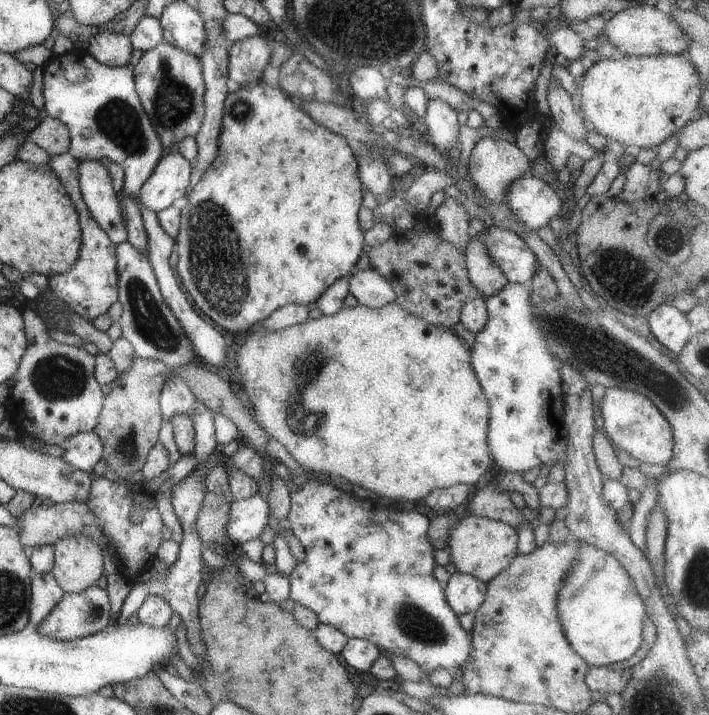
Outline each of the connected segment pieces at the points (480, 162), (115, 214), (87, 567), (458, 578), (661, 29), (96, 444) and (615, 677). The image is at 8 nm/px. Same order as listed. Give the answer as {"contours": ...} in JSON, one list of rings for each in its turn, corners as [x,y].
{"contours":[[[[490,136],[482,137],[472,146],[467,170],[476,188],[485,199],[489,200],[489,203],[508,203],[505,200],[507,186],[520,177],[531,176],[529,158],[515,142],[494,140]]],[[[79,161],[79,189],[92,218],[119,245],[127,240],[123,206],[116,199],[105,161]]],[[[74,535],[53,544],[52,576],[65,593],[84,592],[104,574],[102,550],[91,538]]],[[[453,573],[446,584],[444,594],[450,608],[458,615],[475,613],[484,602],[487,583],[472,575]]],[[[650,5],[628,7],[617,12],[612,19],[606,21],[602,33],[606,34],[607,40],[624,55],[682,55],[689,49],[689,38],[684,34],[680,25],[675,23],[672,15]]],[[[94,431],[78,432],[66,440],[64,449],[61,456],[64,462],[76,470],[90,473],[102,458],[103,444]]],[[[589,667],[585,676],[585,683],[592,692],[600,692],[606,696],[610,693],[620,693],[631,679],[631,668],[622,671],[612,670],[608,667]]]]}

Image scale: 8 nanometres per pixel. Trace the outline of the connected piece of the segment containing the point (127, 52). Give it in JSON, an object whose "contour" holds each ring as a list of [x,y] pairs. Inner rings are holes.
{"contour":[[[99,31],[90,39],[87,52],[107,67],[128,67],[132,49],[129,36]]]}

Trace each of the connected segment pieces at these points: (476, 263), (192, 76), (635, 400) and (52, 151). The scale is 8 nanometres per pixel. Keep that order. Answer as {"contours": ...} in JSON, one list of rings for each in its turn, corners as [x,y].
{"contours":[[[[472,237],[465,246],[465,261],[471,283],[481,292],[484,300],[510,283],[480,237]]],[[[164,40],[143,53],[132,69],[140,102],[163,146],[170,147],[184,137],[194,137],[200,130],[205,115],[205,84],[199,58]]],[[[608,387],[599,408],[604,422],[603,432],[616,449],[626,450],[641,463],[667,466],[673,455],[672,427],[647,396],[623,388]]],[[[48,115],[28,132],[26,140],[37,144],[53,157],[69,150],[71,136],[69,128],[61,120]]]]}

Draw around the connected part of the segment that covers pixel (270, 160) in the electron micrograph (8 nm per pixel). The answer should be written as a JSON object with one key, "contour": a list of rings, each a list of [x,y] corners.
{"contour":[[[260,80],[251,90],[246,86],[229,93],[223,103],[224,114],[219,136],[219,151],[203,177],[189,189],[188,204],[181,210],[181,223],[178,234],[174,238],[174,247],[178,254],[176,274],[180,276],[179,280],[184,284],[186,292],[192,296],[198,310],[208,318],[212,318],[218,326],[222,326],[228,339],[234,341],[240,338],[240,334],[247,334],[255,324],[261,323],[275,310],[287,304],[298,303],[307,306],[310,302],[316,302],[336,280],[351,276],[359,266],[363,265],[364,230],[358,224],[358,210],[362,206],[364,186],[359,177],[354,146],[342,135],[318,126],[282,89],[277,90]]]}

